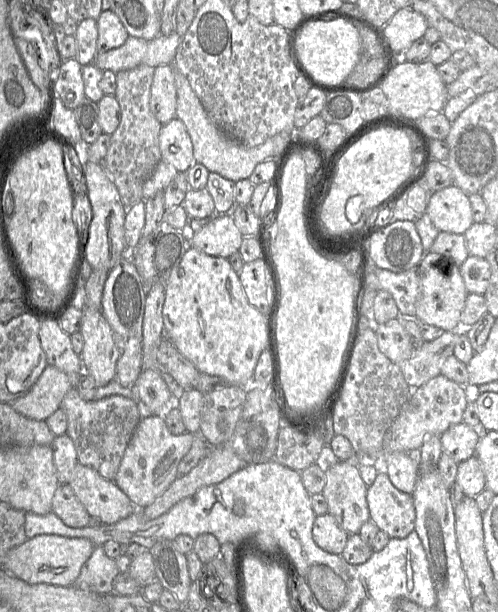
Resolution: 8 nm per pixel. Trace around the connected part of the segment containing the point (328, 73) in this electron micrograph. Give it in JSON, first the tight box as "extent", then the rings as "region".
{"extent":[292,19,361,84],"region":[[[342,19],[303,24],[292,37],[292,47],[300,68],[319,84],[337,84],[346,80],[360,59],[361,37],[358,27]]]}

